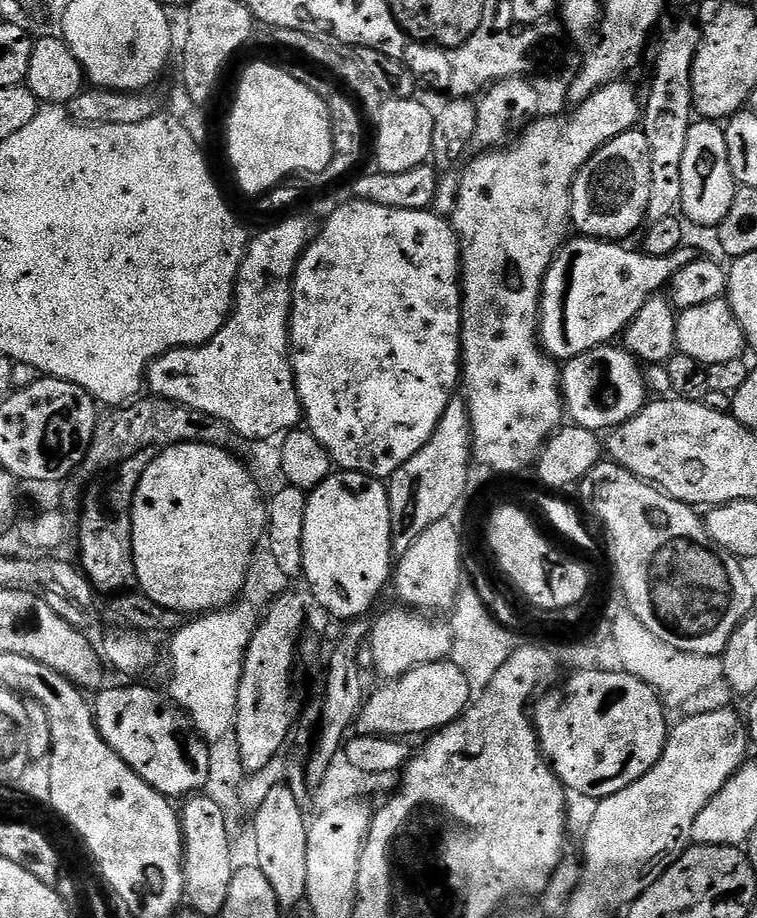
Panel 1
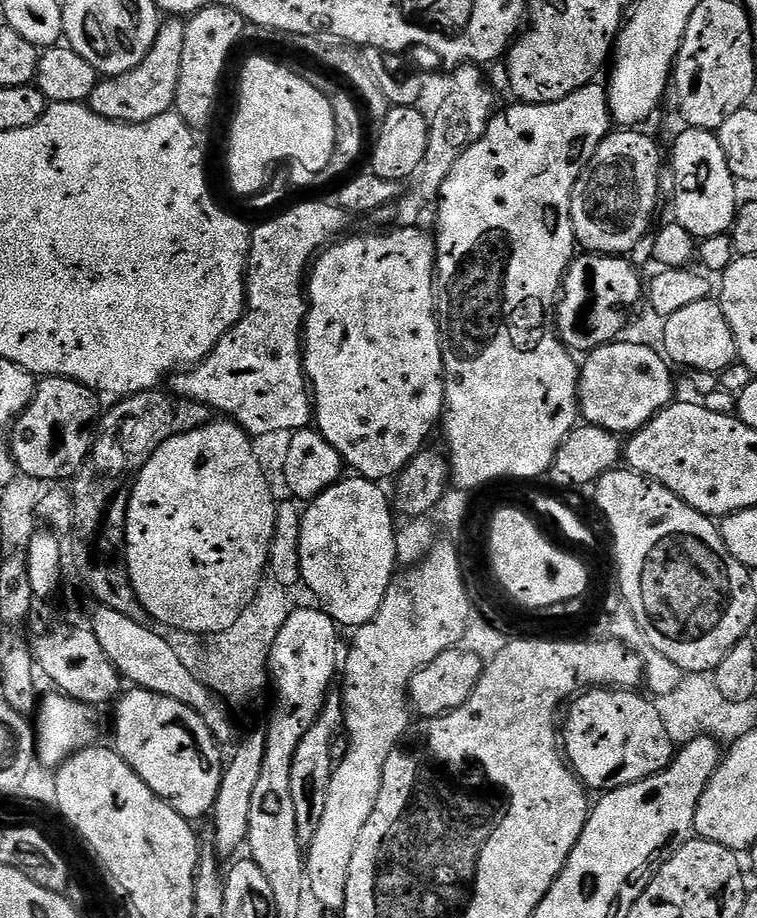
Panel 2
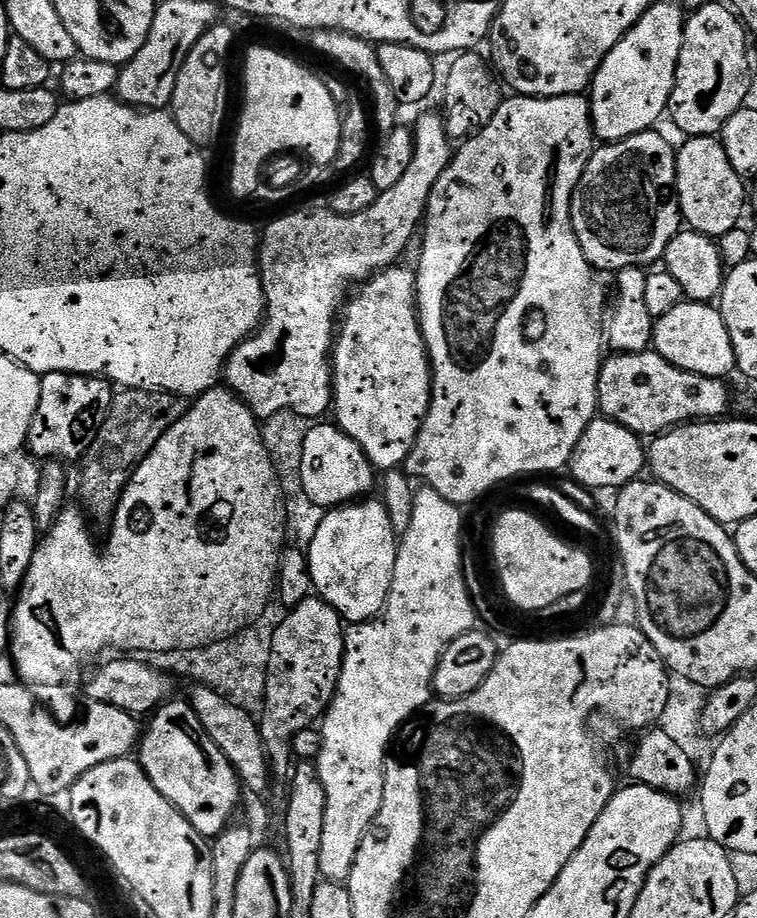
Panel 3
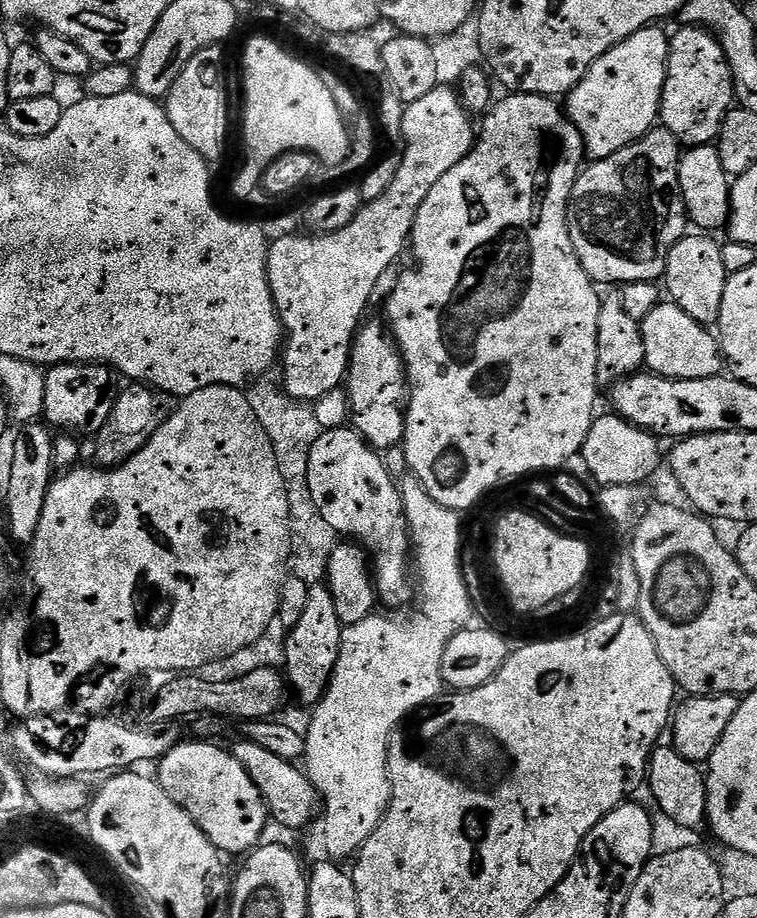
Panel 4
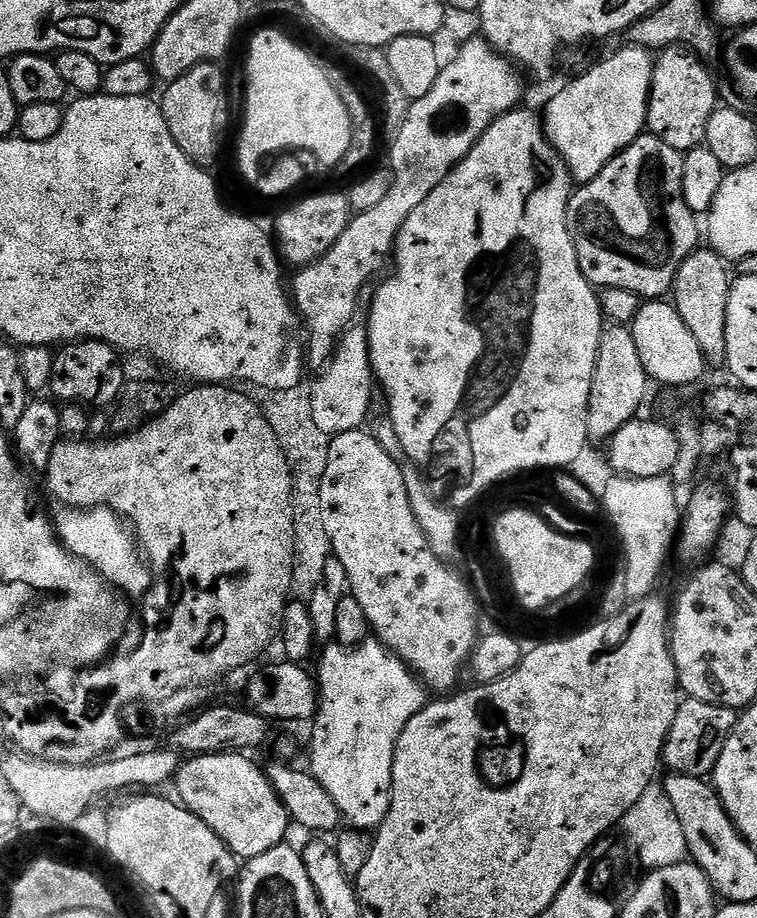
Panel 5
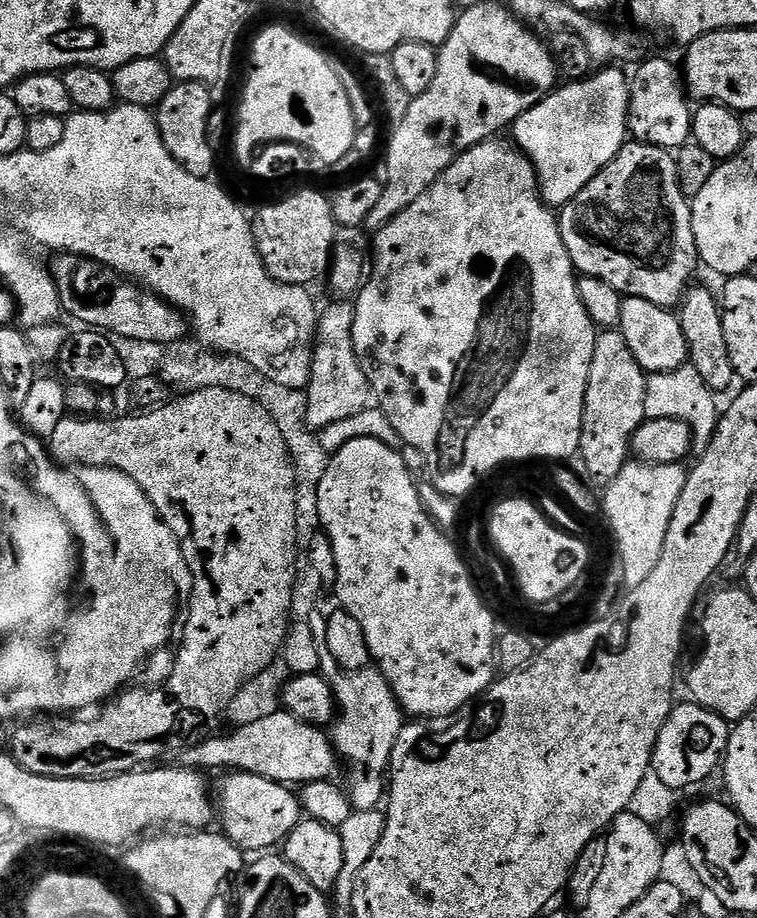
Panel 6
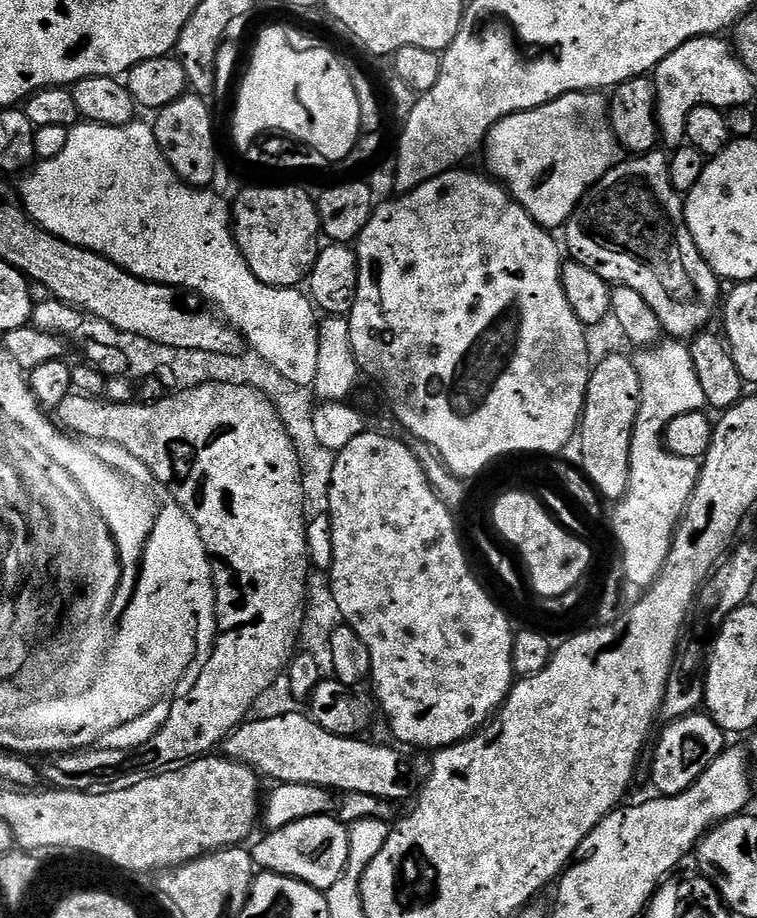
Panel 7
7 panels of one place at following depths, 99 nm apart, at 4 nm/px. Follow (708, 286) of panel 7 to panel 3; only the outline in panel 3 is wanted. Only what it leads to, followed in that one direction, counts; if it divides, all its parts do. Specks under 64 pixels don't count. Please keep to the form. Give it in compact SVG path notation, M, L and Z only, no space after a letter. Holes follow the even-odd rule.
M649 130L646 132L639 132L625 140L617 140L615 142L605 143L604 148L597 147L591 158L588 159L586 170L582 174L582 178L576 187L576 193L572 196L572 225L574 226L574 234L578 238L578 242L582 246L582 254L586 254L588 263L592 265L593 269L599 270L609 274L615 274L626 267L644 268L645 266L652 266L655 262L663 261L664 251L671 240L676 237L676 233L681 231L682 217L680 215L680 203L676 197L676 154L677 149L672 148L672 144L664 136L659 136L659 131Z

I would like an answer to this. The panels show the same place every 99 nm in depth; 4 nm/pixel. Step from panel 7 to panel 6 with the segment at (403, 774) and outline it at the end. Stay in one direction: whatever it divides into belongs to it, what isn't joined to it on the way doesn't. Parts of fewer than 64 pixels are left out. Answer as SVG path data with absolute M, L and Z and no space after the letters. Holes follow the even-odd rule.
M279 710L266 718L259 718L250 725L233 727L229 736L209 735L178 753L181 768L194 768L209 774L215 768L258 774L267 780L289 786L303 786L335 777L338 757L329 733L323 727L307 724Z

